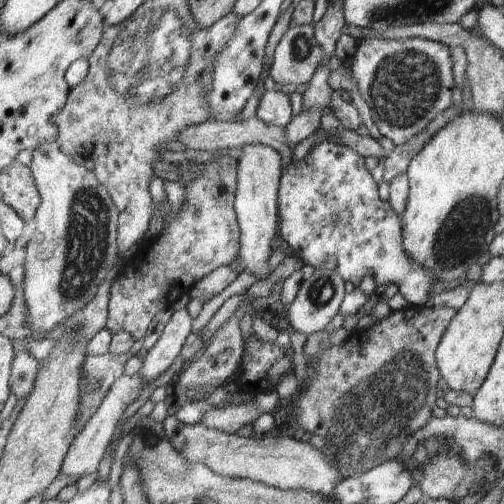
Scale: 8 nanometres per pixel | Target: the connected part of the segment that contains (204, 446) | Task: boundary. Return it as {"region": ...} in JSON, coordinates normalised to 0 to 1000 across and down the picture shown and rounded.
{"region":[[[347,821],[323,835],[339,881],[373,915],[403,919],[419,937],[440,946],[494,950],[567,974],[613,974],[649,984],[679,950],[643,907],[641,893],[621,891],[609,877],[544,863],[472,867],[437,853],[415,851],[401,839],[371,845]]]}

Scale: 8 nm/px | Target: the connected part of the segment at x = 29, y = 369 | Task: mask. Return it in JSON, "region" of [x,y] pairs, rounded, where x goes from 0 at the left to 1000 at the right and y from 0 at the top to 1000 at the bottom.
{"region":[[[26,677],[30,692],[28,730],[20,750],[20,772],[24,782],[36,794],[38,790],[56,790],[65,778],[67,758],[79,728],[77,714],[69,714],[54,690],[48,690],[46,679]]]}

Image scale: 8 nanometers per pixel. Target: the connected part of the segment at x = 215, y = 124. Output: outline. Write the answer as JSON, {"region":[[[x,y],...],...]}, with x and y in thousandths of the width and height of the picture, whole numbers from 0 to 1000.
{"region":[[[494,232],[482,236],[480,240],[407,240],[399,246],[389,246],[383,250],[373,250],[369,258],[353,272],[369,294],[379,298],[411,298],[411,300],[435,300],[435,296],[448,294],[472,294],[484,286],[514,284],[522,290],[532,290],[550,302],[554,315],[558,317],[558,337],[577,321],[577,298],[571,292],[571,282],[567,280],[563,268],[563,254],[526,246],[518,236],[510,232]]]}

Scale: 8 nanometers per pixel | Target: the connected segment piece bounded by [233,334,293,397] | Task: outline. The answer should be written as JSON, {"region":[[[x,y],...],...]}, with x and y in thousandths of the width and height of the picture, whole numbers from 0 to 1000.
{"region":[[[500,663],[482,688],[474,726],[462,742],[470,770],[502,782],[502,788],[510,780],[546,772],[573,728],[581,734],[577,710],[569,710],[554,694],[548,679],[520,681]]]}

